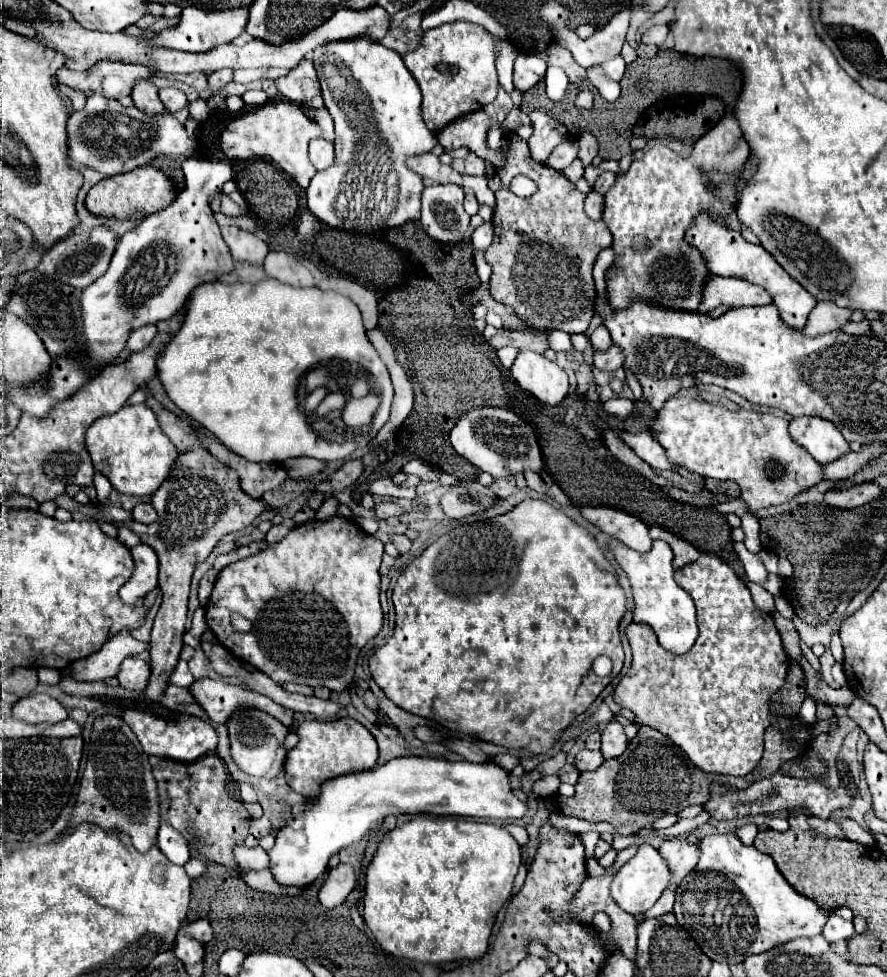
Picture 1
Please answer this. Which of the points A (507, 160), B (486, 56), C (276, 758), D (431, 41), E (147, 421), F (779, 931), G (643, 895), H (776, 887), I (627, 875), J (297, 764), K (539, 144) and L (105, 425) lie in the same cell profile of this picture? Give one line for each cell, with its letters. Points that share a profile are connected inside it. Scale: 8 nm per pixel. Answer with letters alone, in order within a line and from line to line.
A
B D
C
E L
F H
G I
J
K

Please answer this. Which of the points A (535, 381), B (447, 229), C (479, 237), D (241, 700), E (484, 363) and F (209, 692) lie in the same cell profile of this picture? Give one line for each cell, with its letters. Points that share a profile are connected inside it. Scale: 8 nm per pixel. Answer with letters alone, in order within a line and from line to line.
A
B
C
D F
E

